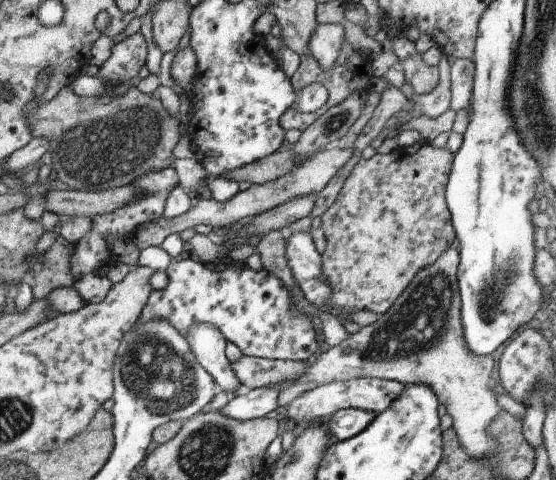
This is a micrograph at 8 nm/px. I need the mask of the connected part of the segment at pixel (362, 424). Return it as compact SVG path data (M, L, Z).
M348 408L332 413L326 420L323 420L323 424L328 435L336 437L340 442L362 433L374 419L376 419L376 413L372 411Z

